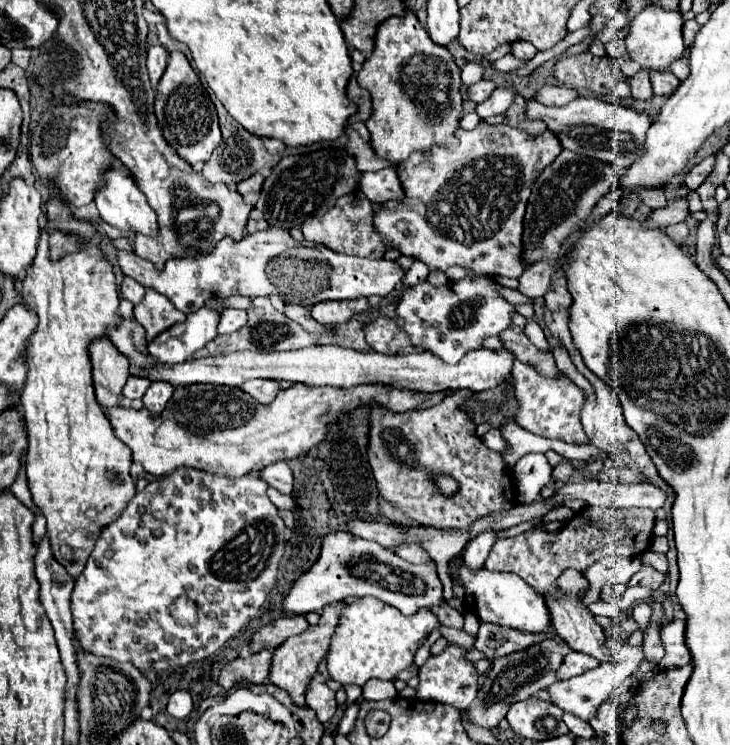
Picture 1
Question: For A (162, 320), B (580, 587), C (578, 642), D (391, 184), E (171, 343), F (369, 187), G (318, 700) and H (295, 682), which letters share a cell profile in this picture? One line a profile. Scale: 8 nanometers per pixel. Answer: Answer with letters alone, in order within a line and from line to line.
A
B C
D F
E
G
H

